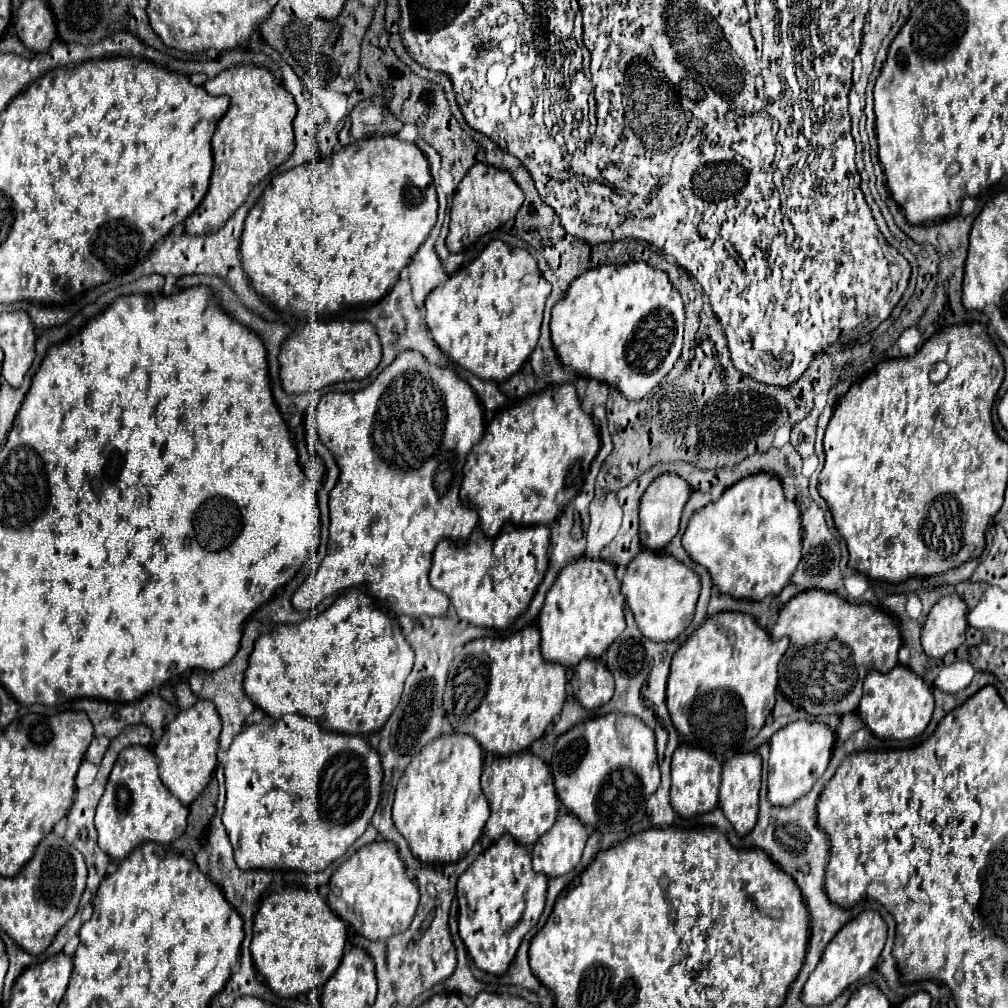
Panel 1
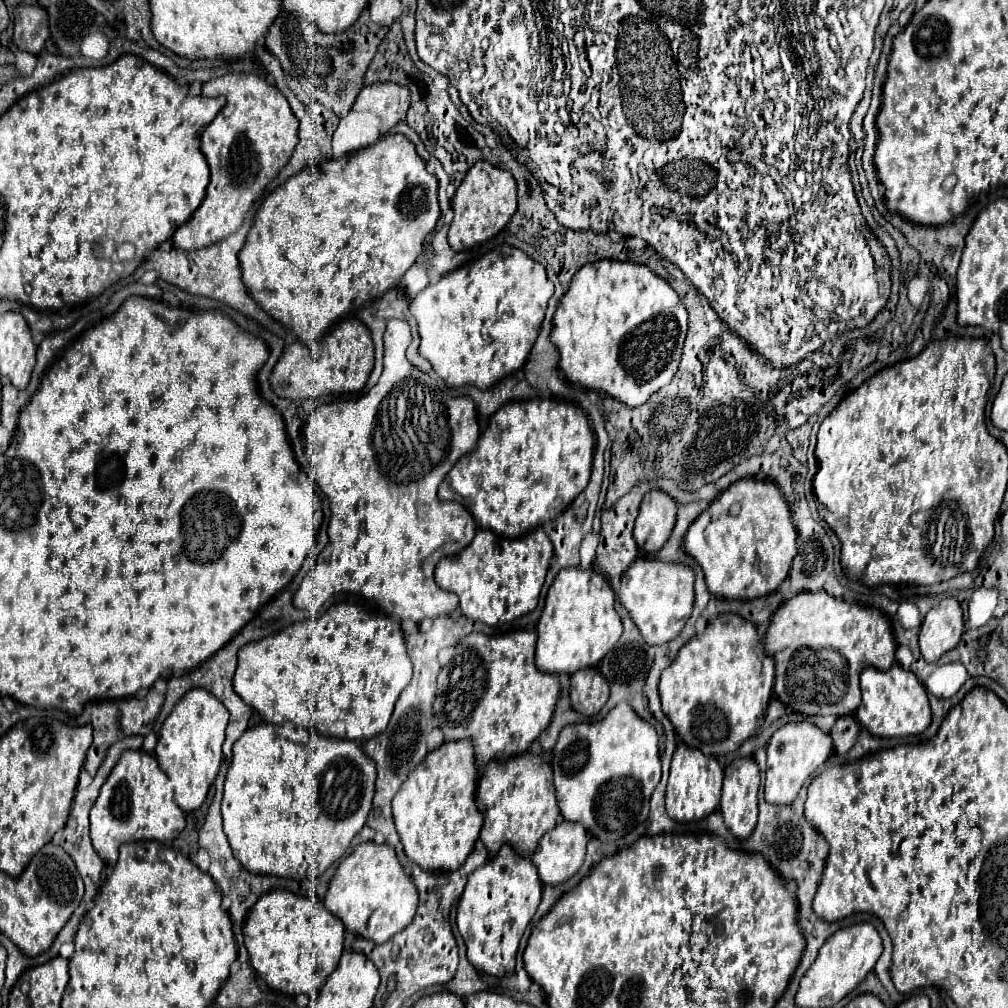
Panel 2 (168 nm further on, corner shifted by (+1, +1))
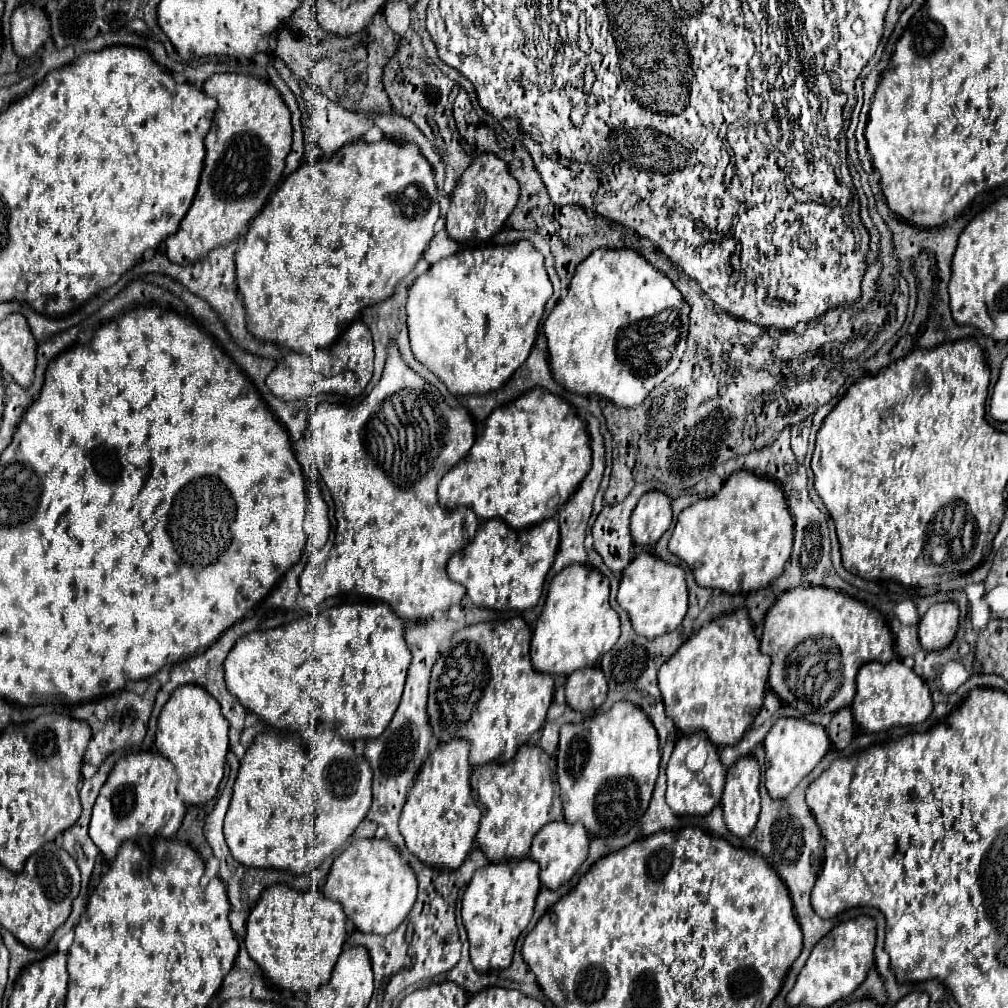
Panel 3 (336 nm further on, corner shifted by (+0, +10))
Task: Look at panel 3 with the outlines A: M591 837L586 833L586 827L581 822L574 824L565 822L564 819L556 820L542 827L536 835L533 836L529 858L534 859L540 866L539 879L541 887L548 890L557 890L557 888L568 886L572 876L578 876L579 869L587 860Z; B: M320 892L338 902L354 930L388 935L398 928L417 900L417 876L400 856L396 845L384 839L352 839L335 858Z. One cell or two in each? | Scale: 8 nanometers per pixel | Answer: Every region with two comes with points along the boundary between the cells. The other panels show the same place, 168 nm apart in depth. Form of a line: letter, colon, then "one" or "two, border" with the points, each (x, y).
A: one
B: one

